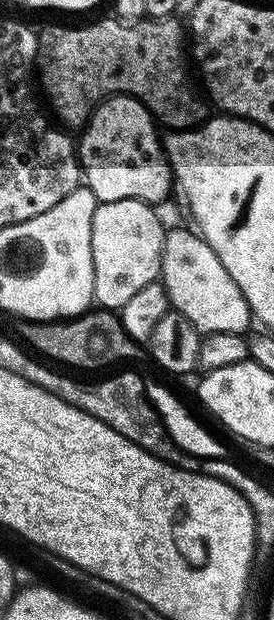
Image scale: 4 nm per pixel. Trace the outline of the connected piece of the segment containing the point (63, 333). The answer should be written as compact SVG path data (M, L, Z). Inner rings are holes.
M90 310L81 316L57 322L61 328L29 328L29 338L25 341L34 353L42 352L37 354L46 361L56 362L58 365L74 364L77 368L101 368L116 360L129 360L137 352L138 345L125 333L120 315L112 311ZM69 328L73 328L73 332L69 332Z

